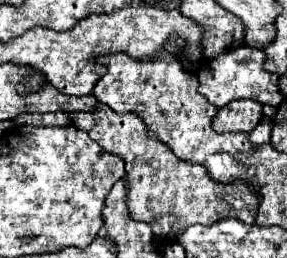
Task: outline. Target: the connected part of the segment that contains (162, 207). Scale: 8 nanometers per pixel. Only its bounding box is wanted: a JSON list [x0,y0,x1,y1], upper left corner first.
[71,103,259,239]

